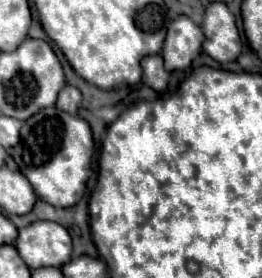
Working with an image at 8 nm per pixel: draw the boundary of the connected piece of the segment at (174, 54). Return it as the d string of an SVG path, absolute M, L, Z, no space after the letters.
M178 16L168 24L166 42L162 48L164 66L168 72L184 70L200 54L204 32L188 16Z

